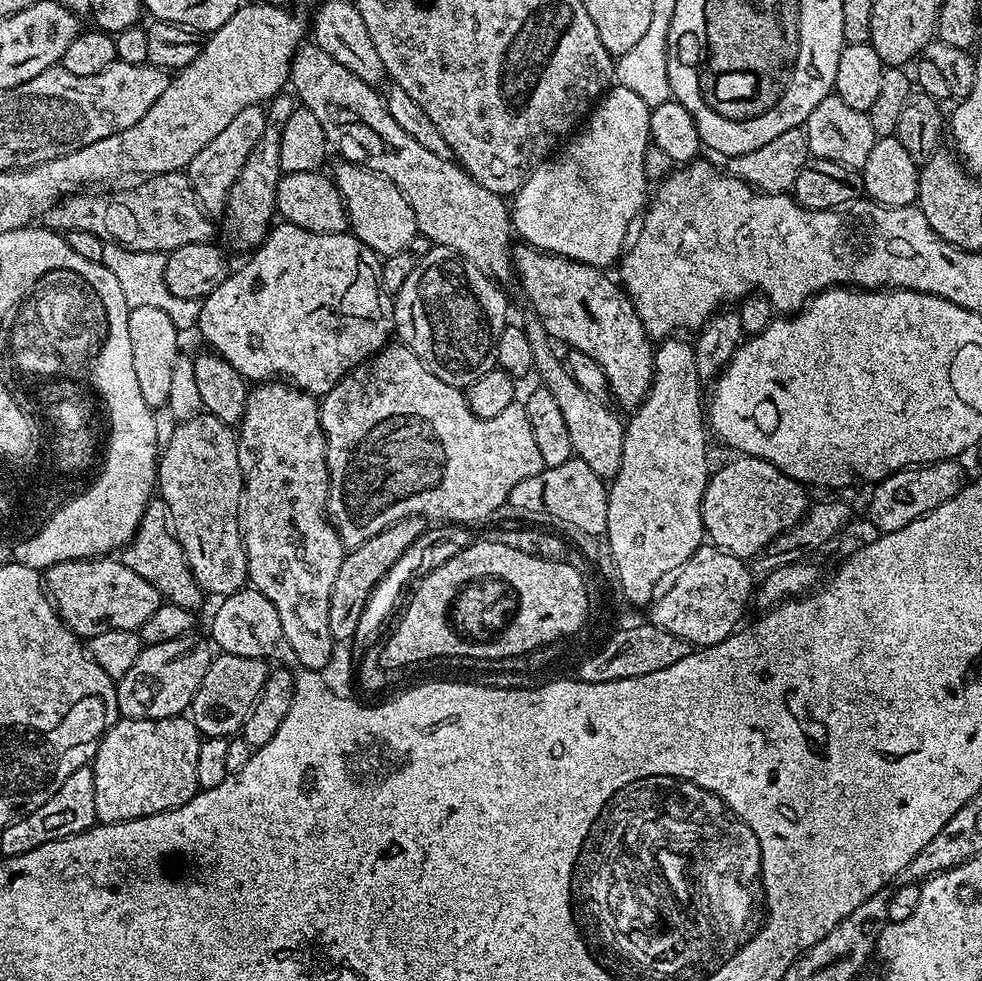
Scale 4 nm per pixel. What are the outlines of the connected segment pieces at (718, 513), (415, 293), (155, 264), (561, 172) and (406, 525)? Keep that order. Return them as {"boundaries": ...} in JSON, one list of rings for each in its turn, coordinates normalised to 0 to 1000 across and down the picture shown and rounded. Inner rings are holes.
{"boundaries":[[[[754,463],[748,467],[751,469],[735,474],[730,481],[728,478],[722,484],[715,512],[715,532],[720,549],[729,558],[755,569],[769,569],[787,550],[791,550],[796,543],[802,542],[819,527],[825,517],[822,502],[824,498],[816,490],[804,487],[799,481],[792,479],[774,465]]],[[[441,251],[433,261],[425,265],[418,283],[409,287],[409,296],[402,299],[399,324],[401,338],[406,350],[412,351],[429,369],[450,389],[473,398],[487,384],[505,375],[505,350],[513,331],[518,329],[517,306],[508,298],[506,286],[502,285],[483,267],[457,253]]],[[[117,247],[107,248],[104,255],[104,267],[112,275],[112,279],[120,283],[120,292],[124,292],[124,304],[128,304],[131,315],[157,312],[171,321],[179,335],[199,335],[204,329],[205,307],[181,304],[178,300],[173,300],[173,292],[169,292],[167,282],[170,266],[171,262],[166,257],[137,257],[135,253],[124,253]]],[[[620,89],[602,111],[590,134],[573,150],[563,154],[558,162],[552,164],[538,178],[538,185],[531,190],[530,195],[524,197],[522,204],[525,205],[520,205],[519,208],[524,240],[533,248],[550,253],[553,257],[562,257],[566,261],[575,261],[606,273],[618,274],[619,269],[626,270],[636,256],[637,246],[641,244],[640,231],[643,230],[644,223],[646,228],[649,221],[657,215],[658,205],[662,200],[662,185],[656,172],[656,161],[662,146],[661,133],[660,106],[654,104],[654,100],[646,96],[646,92]]],[[[414,526],[401,532],[401,536],[393,536],[393,540],[381,544],[381,548],[373,548],[373,552],[369,552],[365,558],[351,562],[335,614],[335,642],[338,644],[339,653],[358,652],[379,603],[414,559],[425,552],[433,541],[434,531],[431,526]]]]}

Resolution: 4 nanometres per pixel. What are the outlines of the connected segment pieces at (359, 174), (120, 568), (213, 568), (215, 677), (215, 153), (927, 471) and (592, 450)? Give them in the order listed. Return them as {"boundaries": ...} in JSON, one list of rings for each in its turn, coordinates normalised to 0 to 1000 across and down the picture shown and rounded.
{"boundaries":[[[[346,165],[340,176],[340,182],[342,192],[350,203],[350,209],[354,211],[357,240],[366,243],[373,251],[377,251],[377,255],[381,255],[388,263],[405,259],[405,255],[413,255],[418,251],[418,247],[426,239],[422,214],[418,210],[418,206],[413,206],[409,194],[405,194],[405,190],[401,190],[401,186],[397,186],[391,179],[386,179],[383,175],[378,175],[375,171],[366,171],[365,168],[353,165]]],[[[95,569],[55,573],[44,580],[45,602],[63,630],[65,637],[82,650],[96,646],[108,646],[108,642],[132,642],[137,644],[161,622],[165,615],[161,601],[136,585],[120,569]]],[[[205,418],[201,424],[195,424],[192,428],[182,429],[177,438],[176,446],[162,462],[159,487],[161,490],[162,509],[167,510],[171,517],[173,537],[179,543],[179,550],[185,557],[189,573],[193,577],[193,581],[198,585],[204,600],[213,609],[222,608],[221,610],[238,607],[241,602],[247,600],[254,594],[251,561],[248,560],[248,549],[244,543],[244,509],[248,503],[248,488],[246,487],[246,479],[242,475],[242,451],[240,450],[240,440],[237,433],[224,429],[209,418]]],[[[234,666],[217,668],[214,679],[198,707],[193,723],[193,733],[204,745],[205,751],[232,752],[243,747],[248,741],[248,735],[257,727],[257,721],[261,718],[274,684],[275,677],[272,672],[240,670]]],[[[256,106],[251,108],[251,112],[244,113],[228,129],[226,137],[222,137],[222,141],[218,141],[218,145],[206,149],[206,153],[202,153],[202,157],[198,157],[198,161],[191,166],[189,172],[191,185],[193,185],[196,193],[200,196],[200,203],[204,205],[213,221],[220,222],[220,219],[223,221],[229,215],[229,208],[239,183],[252,165],[253,159],[259,153],[263,141],[267,139],[271,128],[269,117],[270,111],[266,107]]],[[[977,468],[956,469],[950,473],[938,473],[921,477],[908,485],[895,490],[884,510],[884,530],[893,543],[919,540],[927,532],[939,528],[947,520],[959,516],[971,504],[976,504],[984,492],[982,477]]],[[[544,320],[539,321],[538,327],[533,327],[532,333],[536,345],[540,345],[540,357],[544,357],[544,379],[550,382],[553,394],[564,402],[568,414],[572,418],[572,426],[576,426],[576,438],[580,442],[582,460],[586,468],[597,471],[605,483],[622,487],[629,483],[629,475],[633,471],[633,451],[635,450],[635,437],[637,435],[634,427],[630,428],[615,408],[605,406],[585,389],[585,385],[578,379],[577,370],[566,364],[564,348],[559,343],[556,332]]]]}

